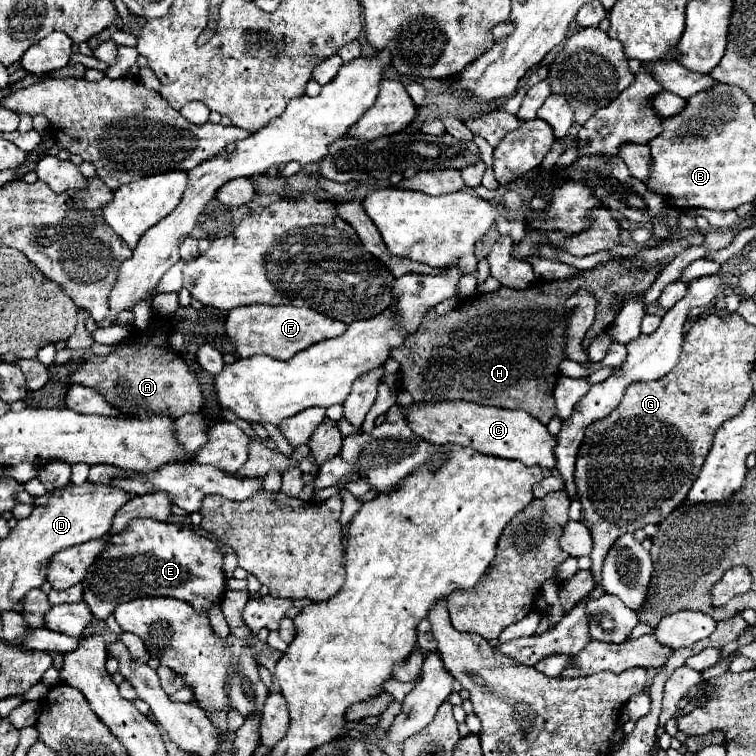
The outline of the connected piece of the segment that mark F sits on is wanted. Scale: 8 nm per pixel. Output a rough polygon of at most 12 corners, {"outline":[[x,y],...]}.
{"outline":[[309,307],[229,311],[241,357],[283,361],[339,337],[345,323]]}

